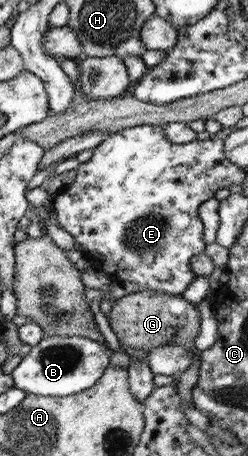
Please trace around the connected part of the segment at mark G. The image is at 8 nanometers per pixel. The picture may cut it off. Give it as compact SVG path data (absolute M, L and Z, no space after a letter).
M152 290L132 292L116 298L106 317L120 345L149 351L158 346L176 344L185 350L196 351L191 343L198 331L198 310L196 304L186 301L179 294Z

